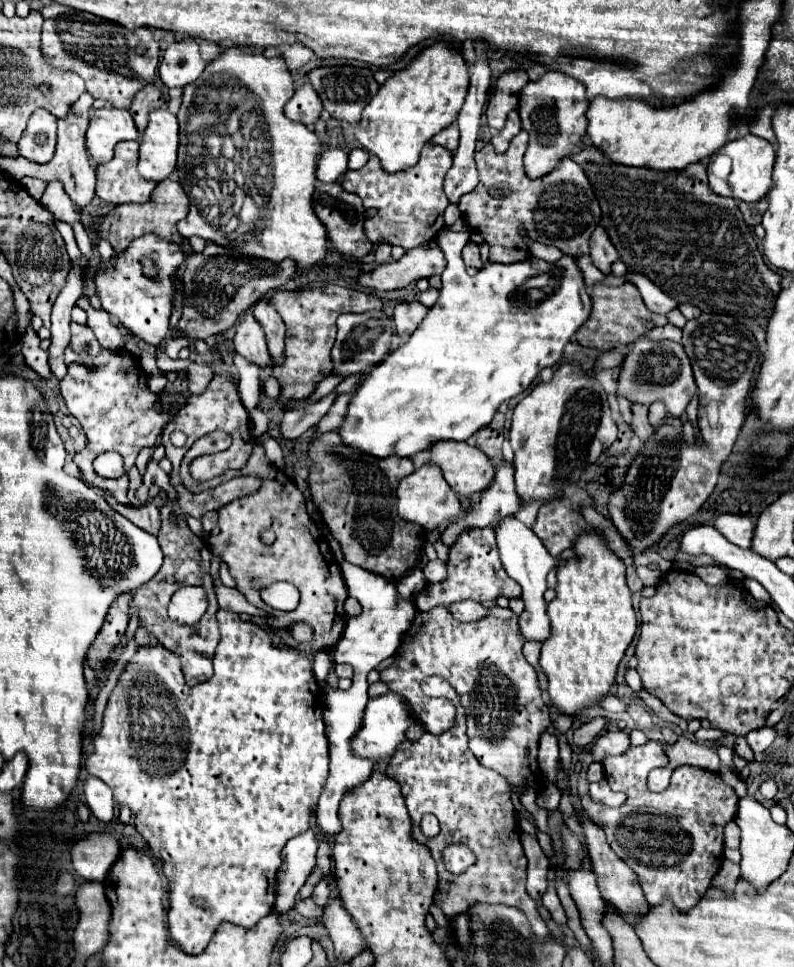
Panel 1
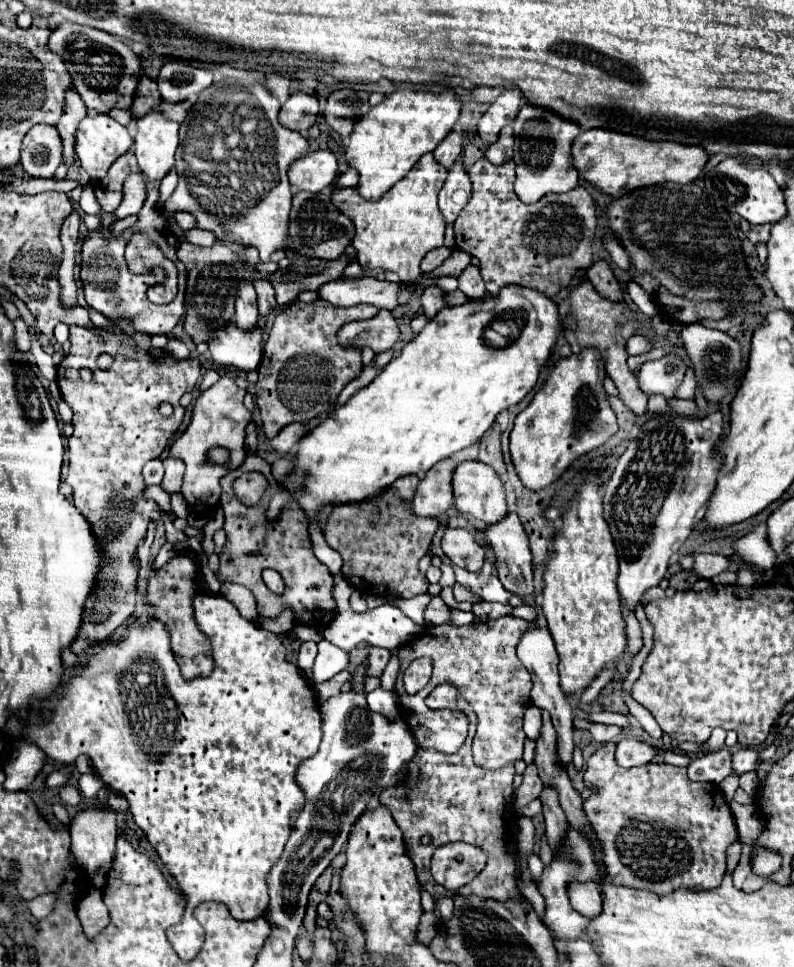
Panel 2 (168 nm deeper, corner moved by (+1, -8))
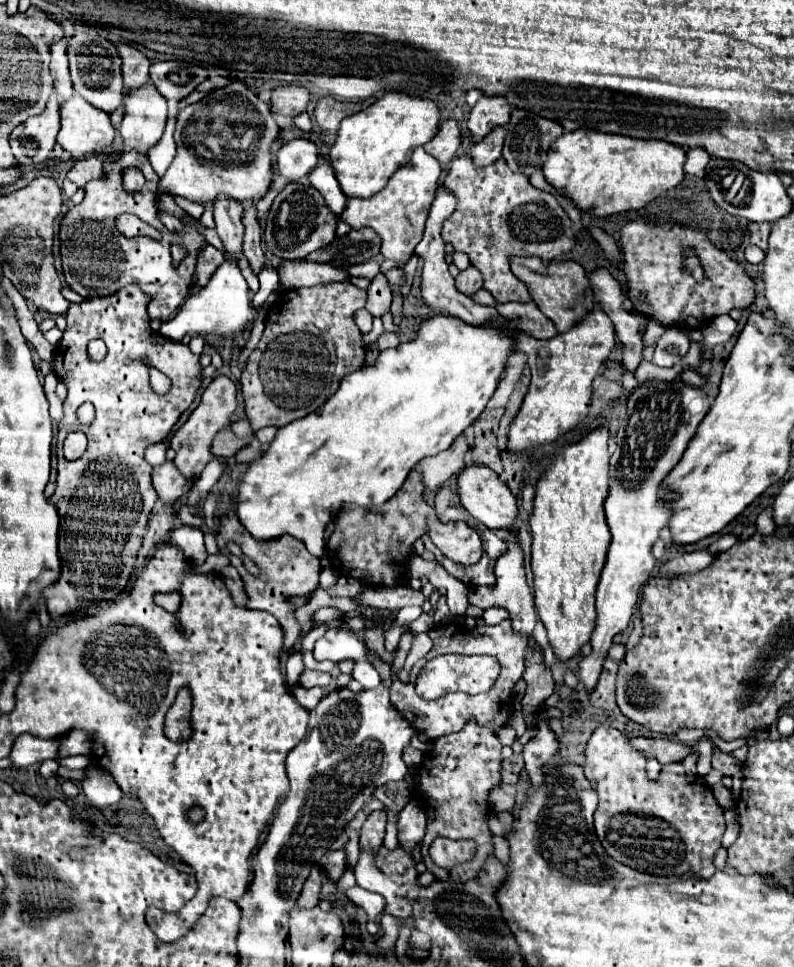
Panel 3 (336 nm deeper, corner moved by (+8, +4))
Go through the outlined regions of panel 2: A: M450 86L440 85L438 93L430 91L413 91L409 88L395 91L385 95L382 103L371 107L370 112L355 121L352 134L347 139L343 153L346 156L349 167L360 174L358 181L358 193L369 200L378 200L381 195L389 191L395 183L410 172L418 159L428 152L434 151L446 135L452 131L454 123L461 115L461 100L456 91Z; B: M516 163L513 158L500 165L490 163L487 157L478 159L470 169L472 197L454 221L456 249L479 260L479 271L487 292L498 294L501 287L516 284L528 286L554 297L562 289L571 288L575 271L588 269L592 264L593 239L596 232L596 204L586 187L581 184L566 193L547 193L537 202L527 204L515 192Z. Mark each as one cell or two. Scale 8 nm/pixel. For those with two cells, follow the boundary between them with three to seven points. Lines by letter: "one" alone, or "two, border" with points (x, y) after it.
A: one
B: one

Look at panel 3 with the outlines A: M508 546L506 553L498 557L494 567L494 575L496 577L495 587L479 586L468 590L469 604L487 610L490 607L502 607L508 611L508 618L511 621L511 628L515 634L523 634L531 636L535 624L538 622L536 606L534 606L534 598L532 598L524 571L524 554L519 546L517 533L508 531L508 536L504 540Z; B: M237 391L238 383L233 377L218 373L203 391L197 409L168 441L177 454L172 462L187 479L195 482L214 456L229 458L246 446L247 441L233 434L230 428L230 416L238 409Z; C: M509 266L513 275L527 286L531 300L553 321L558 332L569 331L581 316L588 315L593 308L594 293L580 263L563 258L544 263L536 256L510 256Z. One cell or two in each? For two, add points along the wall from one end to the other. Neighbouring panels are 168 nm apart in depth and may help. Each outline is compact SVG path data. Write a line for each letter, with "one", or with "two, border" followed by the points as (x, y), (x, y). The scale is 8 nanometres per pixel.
A: one
B: two, border (229, 426), (223, 427), (212, 439), (209, 448), (214, 455)
C: one

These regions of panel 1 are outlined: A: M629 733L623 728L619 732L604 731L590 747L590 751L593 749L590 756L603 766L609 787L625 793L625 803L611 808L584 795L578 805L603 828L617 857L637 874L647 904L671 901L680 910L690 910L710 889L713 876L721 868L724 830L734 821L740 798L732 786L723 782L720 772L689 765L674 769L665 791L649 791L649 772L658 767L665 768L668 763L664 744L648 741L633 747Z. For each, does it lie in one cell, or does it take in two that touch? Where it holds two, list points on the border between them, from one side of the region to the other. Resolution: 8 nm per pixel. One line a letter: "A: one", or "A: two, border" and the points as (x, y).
A: two, border (632, 746), (622, 754), (605, 757), (601, 762)

